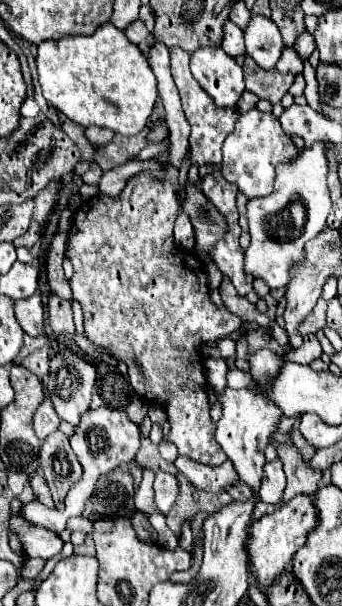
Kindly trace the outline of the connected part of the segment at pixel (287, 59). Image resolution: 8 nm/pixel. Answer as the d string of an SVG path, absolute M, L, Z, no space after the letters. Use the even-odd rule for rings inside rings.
M285 48L281 60L277 62L275 68L277 68L281 74L293 74L293 76L297 76L297 74L303 74L303 60L301 60L301 56L295 52L295 48Z

